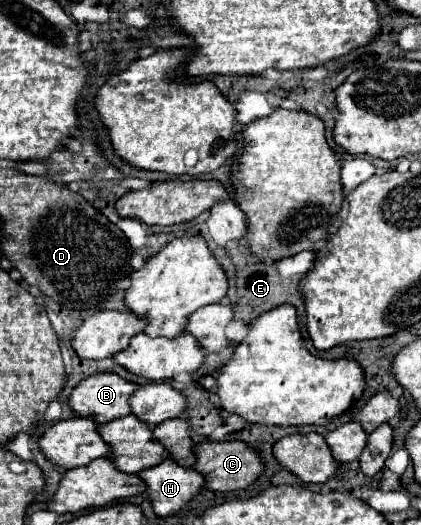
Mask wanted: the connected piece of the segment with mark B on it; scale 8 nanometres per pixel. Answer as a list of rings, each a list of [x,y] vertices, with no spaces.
[[[98,373],[84,379],[70,395],[70,407],[98,423],[108,423],[132,413],[130,397],[140,385],[122,379],[116,373]]]

